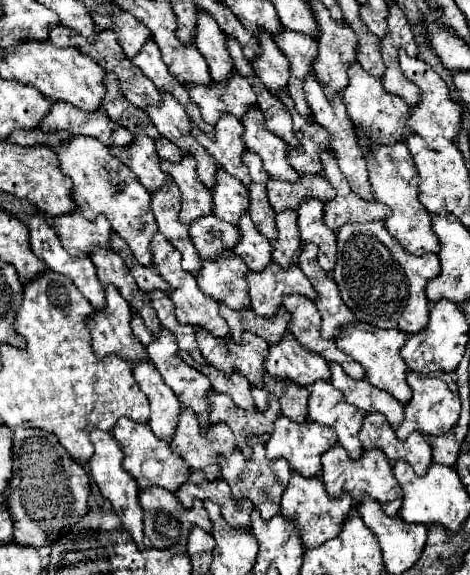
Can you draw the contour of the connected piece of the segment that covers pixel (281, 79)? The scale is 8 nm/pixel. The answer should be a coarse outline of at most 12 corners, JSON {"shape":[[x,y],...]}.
{"shape":[[265,31],[255,75],[275,97],[287,87],[287,57]]}

